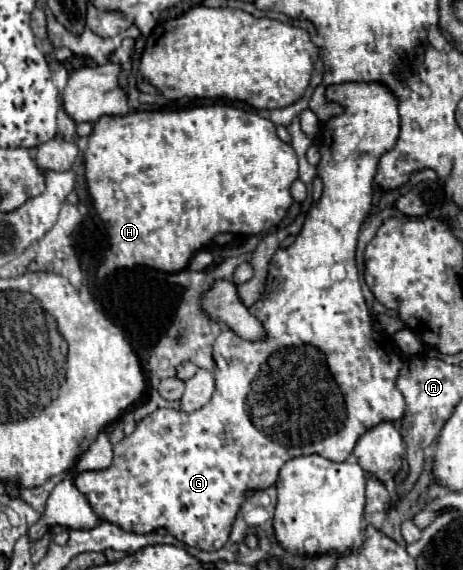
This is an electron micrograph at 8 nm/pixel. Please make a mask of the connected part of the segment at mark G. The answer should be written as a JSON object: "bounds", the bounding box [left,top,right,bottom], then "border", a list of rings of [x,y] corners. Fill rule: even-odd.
{"bounds":[76,82,404,550],"border":[[[346,82],[346,84],[338,84],[338,86],[328,86],[326,88],[326,98],[330,102],[336,102],[344,108],[342,114],[330,118],[324,126],[322,126],[322,142],[320,142],[320,164],[318,164],[318,176],[322,178],[324,184],[324,192],[322,198],[316,206],[310,208],[306,222],[298,234],[298,238],[294,240],[292,246],[284,248],[284,250],[276,250],[272,262],[270,262],[270,270],[268,270],[268,282],[266,282],[266,292],[264,298],[260,298],[254,306],[250,306],[252,316],[256,316],[264,328],[268,338],[264,342],[249,342],[240,339],[232,330],[224,331],[217,338],[214,344],[214,357],[222,356],[226,366],[224,368],[216,368],[214,376],[216,376],[216,392],[212,396],[212,400],[196,410],[196,412],[182,412],[182,410],[172,410],[172,408],[160,408],[156,412],[152,412],[150,416],[146,416],[144,420],[140,420],[134,428],[134,432],[130,436],[126,436],[122,442],[118,442],[114,446],[114,462],[110,464],[110,468],[100,471],[80,472],[80,476],[76,476],[76,488],[86,496],[86,500],[92,504],[92,510],[96,512],[96,516],[100,516],[100,520],[106,520],[110,524],[116,524],[118,528],[124,528],[126,532],[140,532],[140,534],[148,534],[154,532],[158,528],[166,528],[172,536],[176,536],[180,542],[184,542],[186,546],[194,546],[200,550],[220,550],[232,530],[232,524],[236,520],[236,512],[240,510],[240,506],[244,504],[246,490],[264,490],[268,486],[272,486],[278,480],[278,472],[284,466],[284,462],[298,458],[298,456],[310,456],[310,454],[320,454],[328,460],[334,462],[344,462],[358,438],[370,430],[372,426],[384,422],[384,420],[398,420],[404,414],[404,396],[400,394],[400,390],[396,388],[396,378],[402,370],[402,360],[400,356],[396,356],[394,346],[390,346],[390,338],[386,338],[382,332],[378,332],[374,328],[374,316],[368,310],[364,296],[362,296],[362,288],[358,282],[358,272],[356,272],[356,264],[354,264],[354,252],[356,252],[356,242],[358,242],[358,232],[360,226],[364,222],[364,218],[368,216],[368,210],[372,206],[372,192],[374,192],[374,178],[376,178],[376,170],[378,170],[378,162],[380,158],[394,148],[398,134],[400,134],[400,114],[398,114],[398,100],[396,94],[380,84],[380,82]]]}

